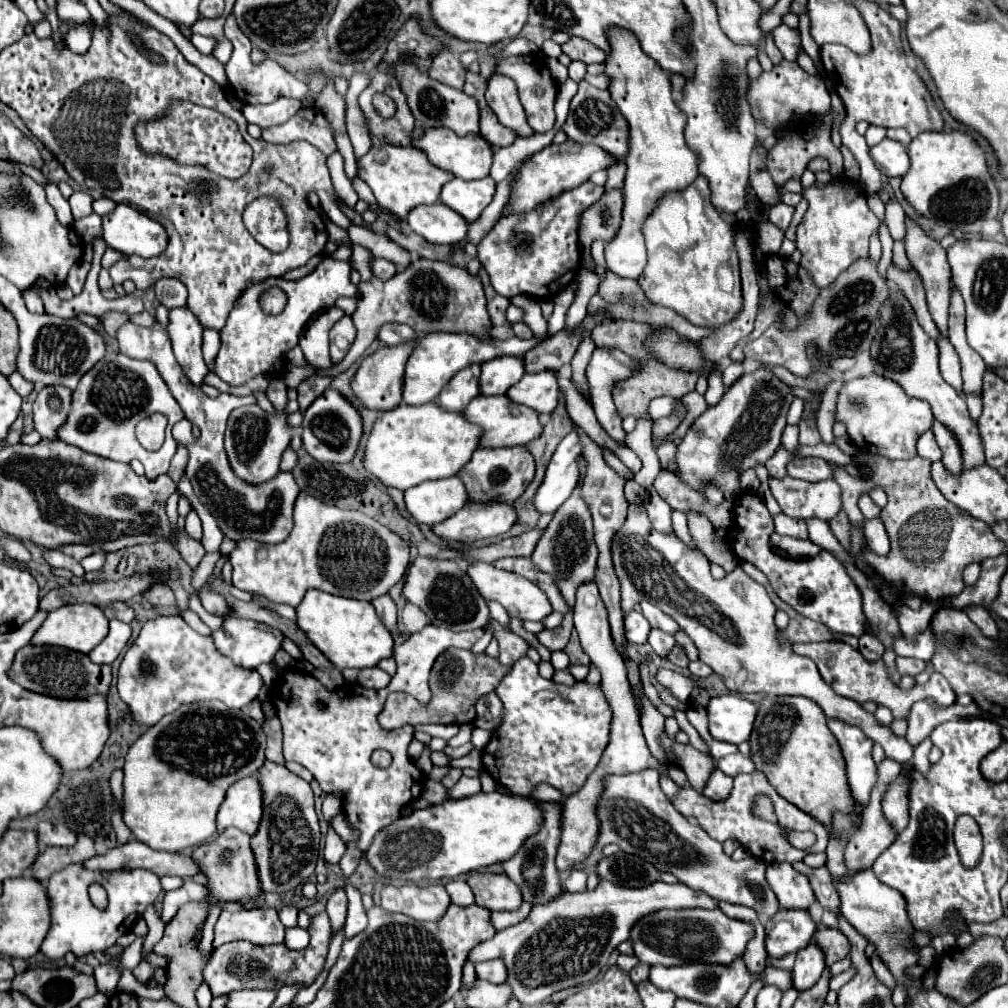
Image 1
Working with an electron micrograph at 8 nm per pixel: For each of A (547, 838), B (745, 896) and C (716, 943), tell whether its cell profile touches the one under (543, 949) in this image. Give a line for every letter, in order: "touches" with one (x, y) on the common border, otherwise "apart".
A: touches (549, 901)
B: touches (697, 890)
C: touches (668, 908)

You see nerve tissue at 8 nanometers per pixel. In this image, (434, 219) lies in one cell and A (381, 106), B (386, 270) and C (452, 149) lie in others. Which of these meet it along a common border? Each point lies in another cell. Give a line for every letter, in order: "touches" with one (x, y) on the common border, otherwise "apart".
A: apart
B: apart
C: apart

